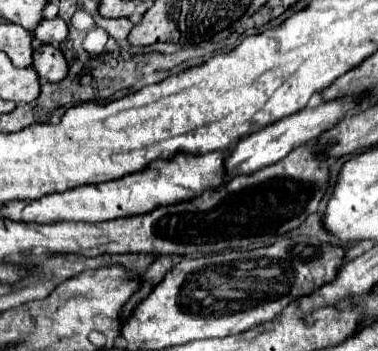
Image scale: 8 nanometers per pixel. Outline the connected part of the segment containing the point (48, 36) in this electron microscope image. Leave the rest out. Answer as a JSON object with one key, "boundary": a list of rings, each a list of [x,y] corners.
{"boundary":[[[61,18],[41,20],[33,30],[33,38],[41,44],[59,44],[67,38],[67,24]]]}

